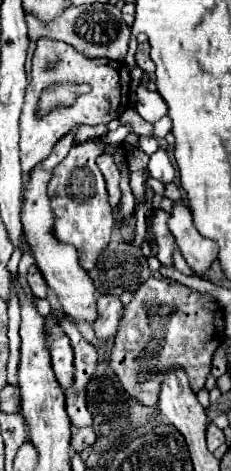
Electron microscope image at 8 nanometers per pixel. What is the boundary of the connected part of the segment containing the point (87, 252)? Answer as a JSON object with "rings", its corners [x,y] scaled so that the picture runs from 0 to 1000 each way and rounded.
{"rings":[[[528,261],[502,278],[476,278],[459,291],[442,291],[442,304],[372,299],[346,308],[320,308],[277,342],[234,355],[225,380],[208,389],[208,418],[234,452],[234,503],[260,516],[320,520],[338,529],[346,563],[390,575],[416,567],[424,546],[450,537],[450,529],[476,516],[476,499],[494,486],[485,465],[485,439],[468,435],[468,410],[450,393],[450,376],[424,363],[416,333],[442,325],[450,308],[528,304],[545,287],[571,278],[563,261]]]}

